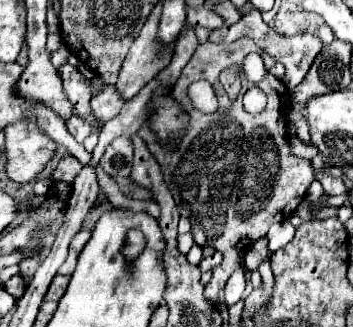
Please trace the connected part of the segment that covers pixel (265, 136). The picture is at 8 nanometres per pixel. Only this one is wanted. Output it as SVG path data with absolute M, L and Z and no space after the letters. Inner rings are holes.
M240 38L232 44L206 42L196 48L192 60L184 66L182 76L172 90L172 96L182 102L192 118L192 126L188 128L180 150L164 150L164 146L156 146L156 138L152 138L148 122L138 130L138 136L148 144L150 152L164 170L164 180L176 200L180 216L192 222L194 242L200 246L212 246L224 254L222 264L214 270L214 276L206 284L204 292L216 304L218 292L224 288L230 274L240 268L240 252L244 252L258 238L264 238L272 224L288 220L304 200L308 186L314 182L312 164L290 154L286 136L288 110L292 106L290 92L282 80L270 74L274 64L276 60L268 58L268 54L262 54L262 50L250 38ZM252 52L260 54L266 66L266 76L260 82L260 88L268 96L268 106L258 116L248 114L242 106L242 94L252 86L252 82L246 80L240 96L230 100L218 80L218 74L224 68L244 62L244 58ZM196 80L208 80L212 84L220 100L220 112L204 114L192 106L188 98L188 86Z

